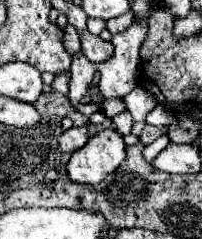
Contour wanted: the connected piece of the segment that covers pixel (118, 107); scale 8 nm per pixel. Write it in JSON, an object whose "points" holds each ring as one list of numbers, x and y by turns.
{"points":[[114,99,102,101,102,113,104,113,108,119,112,119,114,115,118,115,118,113,122,113,122,111,126,111,126,105,124,105,122,101,114,101]]}

